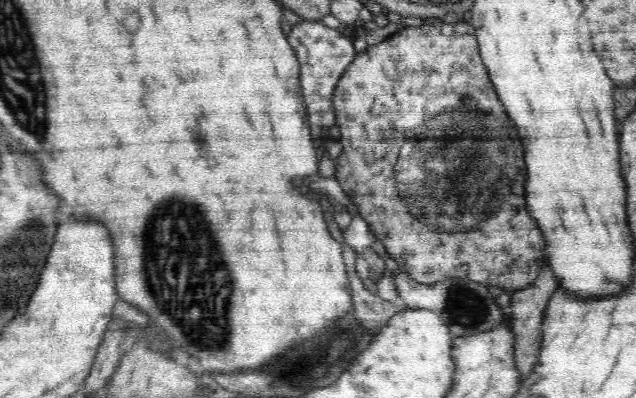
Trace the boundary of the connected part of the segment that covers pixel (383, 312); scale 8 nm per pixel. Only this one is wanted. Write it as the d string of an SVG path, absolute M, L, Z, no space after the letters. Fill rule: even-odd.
M343 246L342 256L351 286L352 311L356 315L358 325L362 325L366 331L376 334L381 328L386 327L392 316L402 312L403 306L400 303L383 300L378 295L371 294L364 287L355 271L357 254L357 251Z

